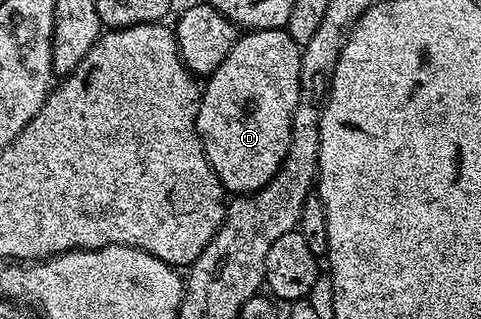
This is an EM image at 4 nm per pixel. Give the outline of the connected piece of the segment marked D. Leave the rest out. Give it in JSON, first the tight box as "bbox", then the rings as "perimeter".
{"bbox":[196,28,301,194],"perimeter":[[[283,28],[245,31],[237,35],[234,46],[230,46],[230,54],[222,58],[220,65],[203,85],[196,129],[208,165],[214,174],[218,174],[229,193],[247,194],[266,186],[286,158],[292,137],[294,106],[298,106],[300,49],[301,45],[294,43]]]}

